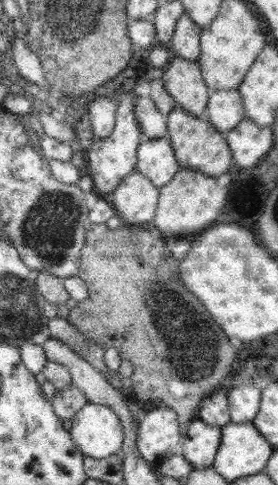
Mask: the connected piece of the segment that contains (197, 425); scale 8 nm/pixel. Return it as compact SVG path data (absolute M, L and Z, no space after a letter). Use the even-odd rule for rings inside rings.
M195 419L188 428L187 435L179 451L185 459L189 459L195 469L209 467L221 444L222 430L220 427L209 426L201 419Z

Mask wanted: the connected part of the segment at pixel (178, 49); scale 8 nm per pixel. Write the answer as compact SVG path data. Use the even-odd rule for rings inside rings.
M183 15L172 40L169 43L169 48L173 52L173 56L185 57L189 60L196 61L199 56L199 32L201 27L195 25L189 15Z

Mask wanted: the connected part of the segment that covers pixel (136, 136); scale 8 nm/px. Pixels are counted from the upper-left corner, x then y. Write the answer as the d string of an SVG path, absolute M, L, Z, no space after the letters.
M131 91L127 97L121 99L121 103L118 103L116 127L111 136L97 140L90 150L84 153L85 167L91 176L92 188L99 191L99 196L109 192L114 193L119 184L137 170L139 148L146 139L146 135L143 134L143 127L137 119L137 109L135 108L137 108L137 94L135 91Z

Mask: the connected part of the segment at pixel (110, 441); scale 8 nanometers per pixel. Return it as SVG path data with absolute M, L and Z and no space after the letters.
M89 402L71 422L71 435L83 454L101 459L122 451L126 431L122 418L110 406Z

